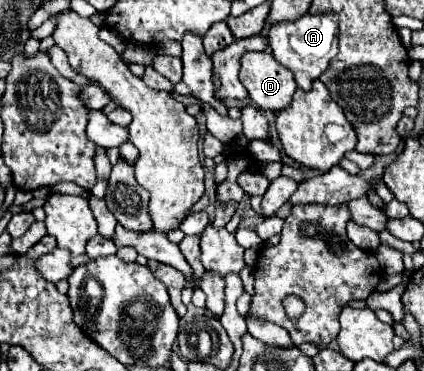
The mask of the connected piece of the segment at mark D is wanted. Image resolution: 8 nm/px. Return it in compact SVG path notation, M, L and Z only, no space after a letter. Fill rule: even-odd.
M248 51L240 57L240 83L262 111L288 107L296 91L292 71L276 63L268 51Z

